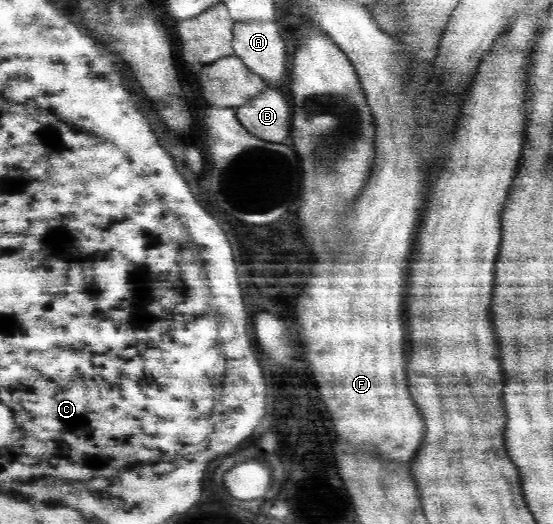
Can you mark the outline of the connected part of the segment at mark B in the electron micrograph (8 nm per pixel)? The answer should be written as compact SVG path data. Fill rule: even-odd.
M265 89L237 109L237 119L255 137L289 145L289 103L281 91Z

